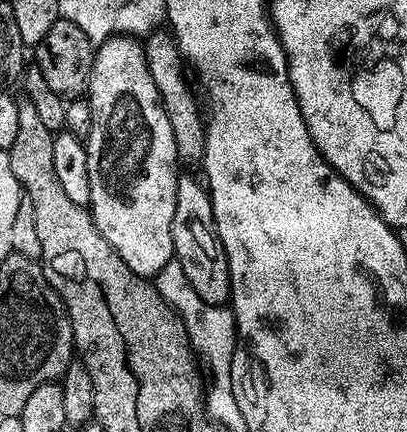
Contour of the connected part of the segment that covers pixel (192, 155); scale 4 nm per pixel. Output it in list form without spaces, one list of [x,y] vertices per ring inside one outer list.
[[[158,28],[144,39],[145,59],[147,68],[151,72],[151,80],[155,80],[155,88],[161,97],[163,112],[167,112],[167,120],[171,123],[171,132],[175,136],[175,148],[178,159],[182,163],[204,163],[205,160],[205,132],[207,129],[206,119],[201,119],[201,112],[197,108],[197,100],[189,91],[185,83],[185,76],[181,72],[183,55],[177,46],[177,39],[168,29]]]

